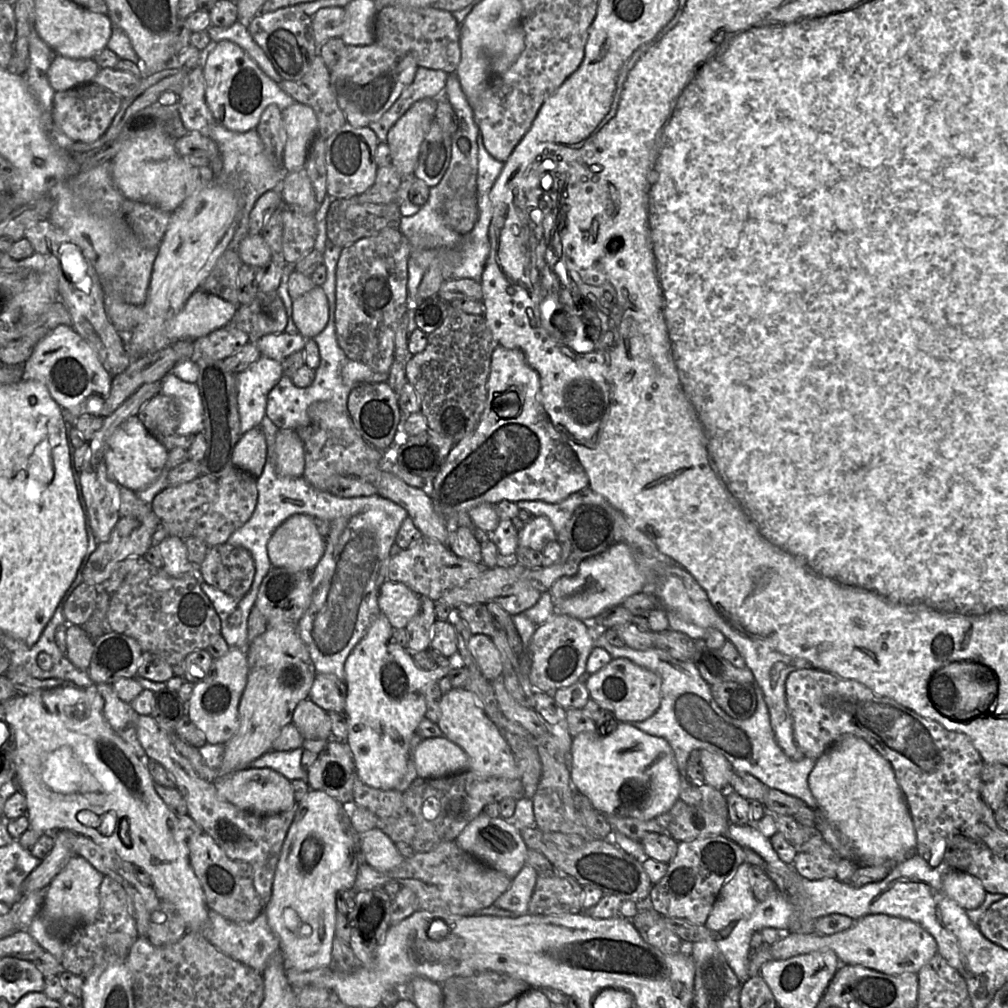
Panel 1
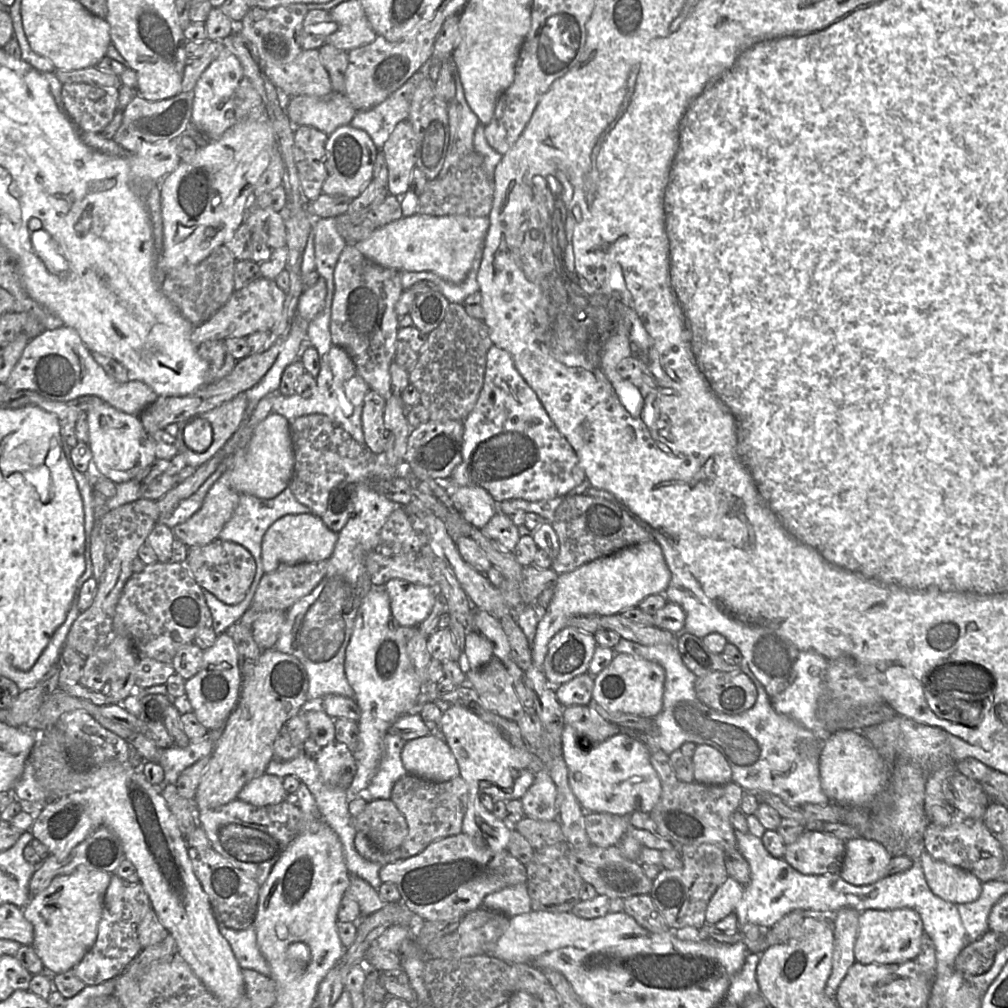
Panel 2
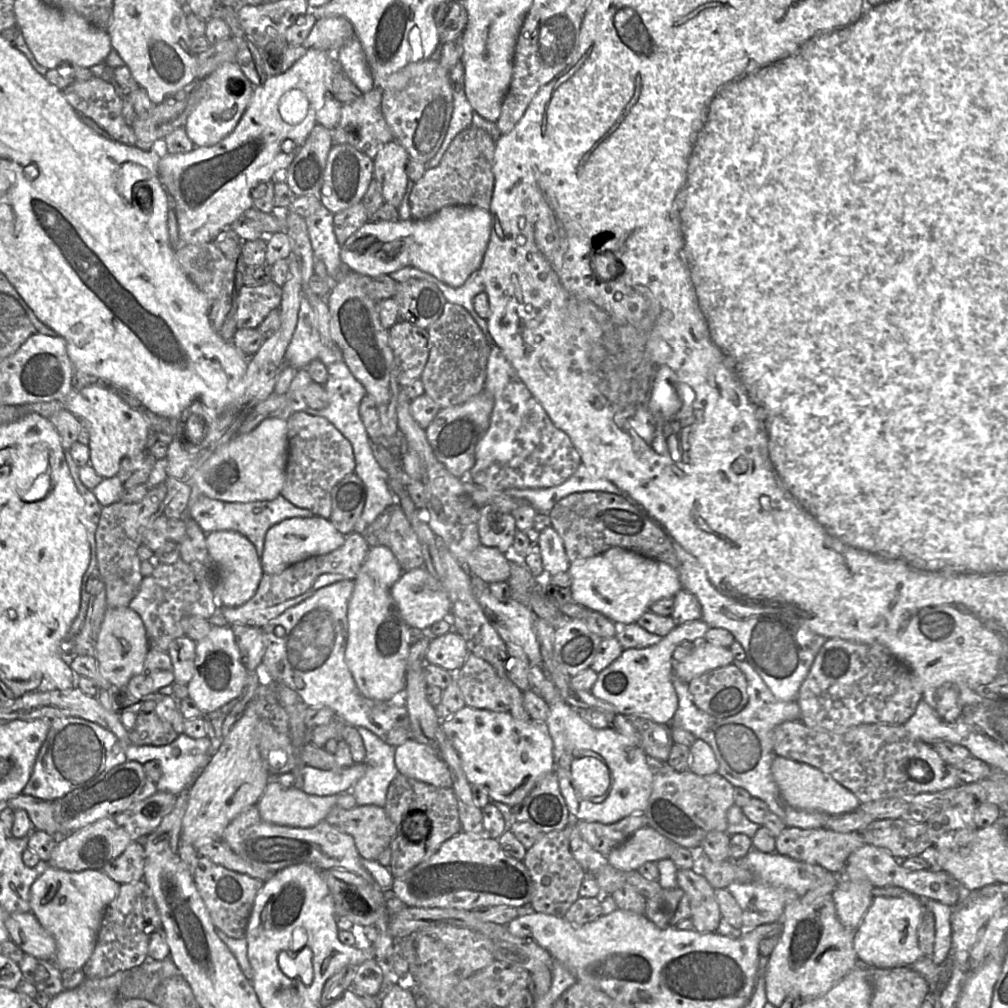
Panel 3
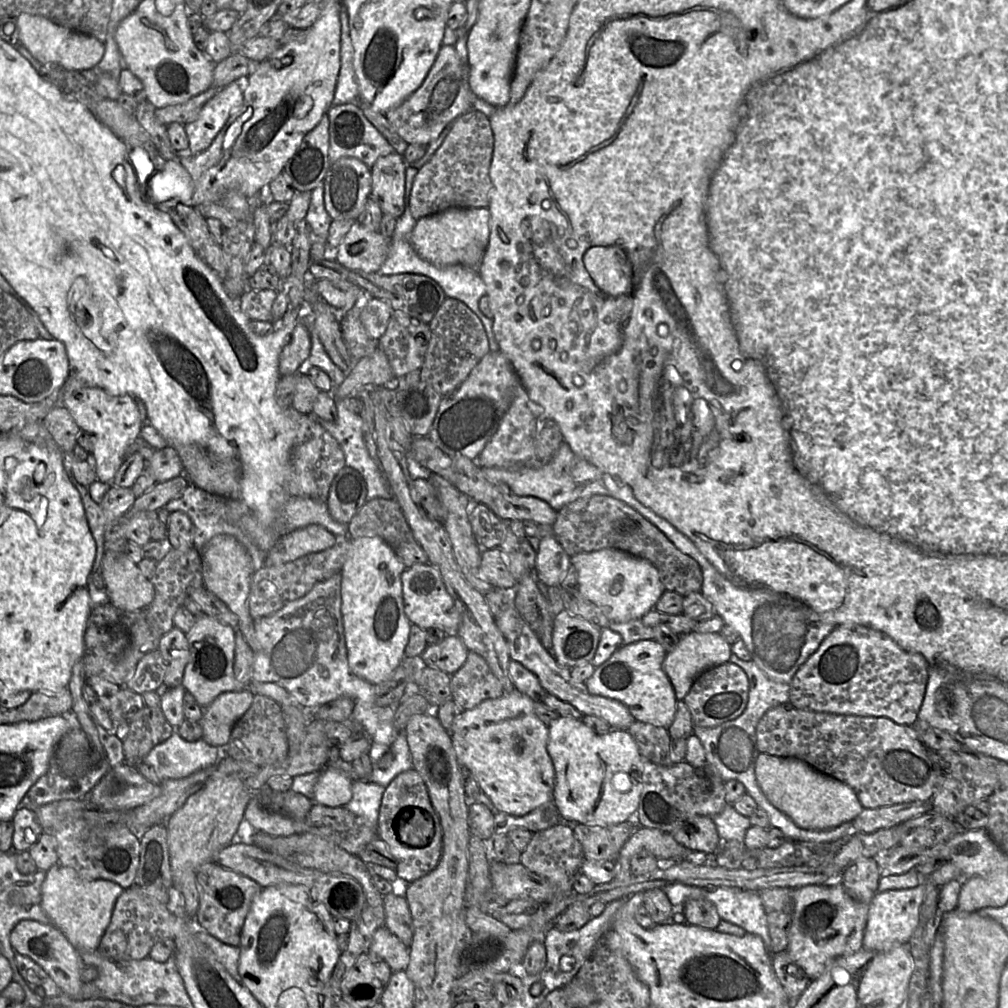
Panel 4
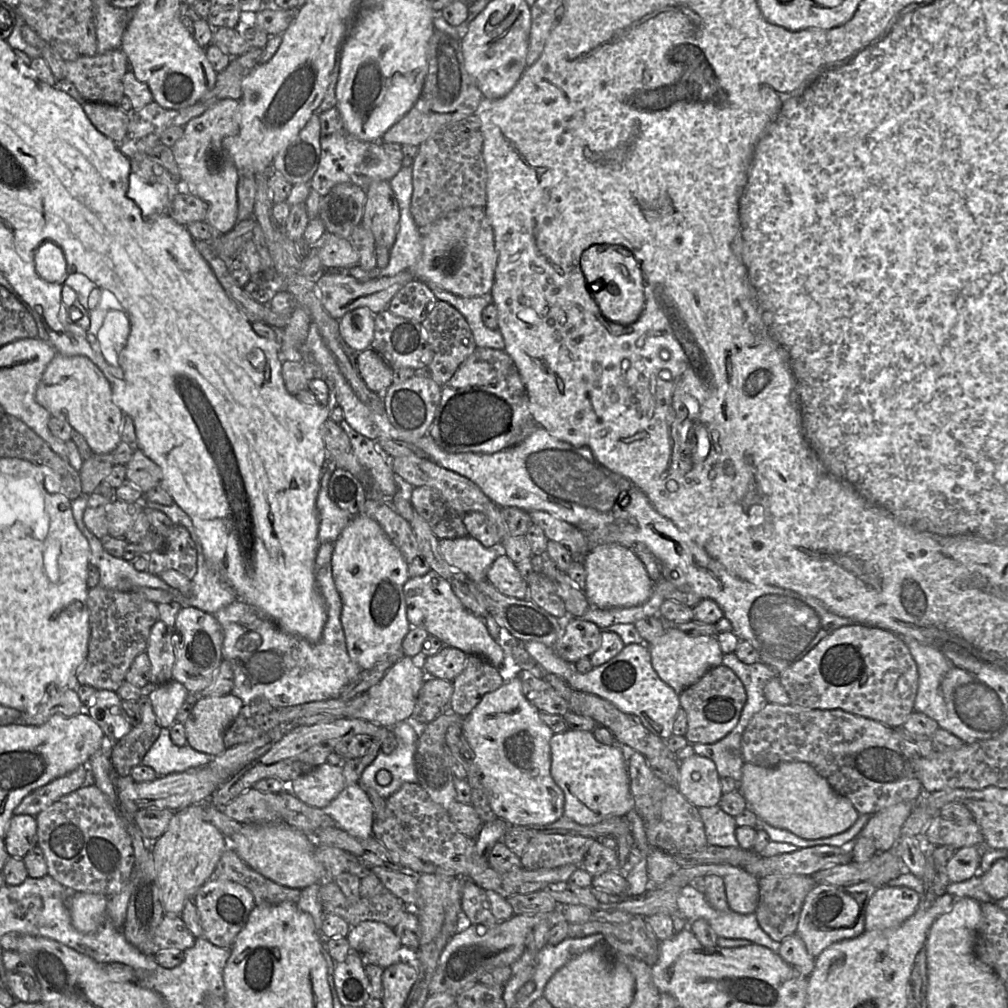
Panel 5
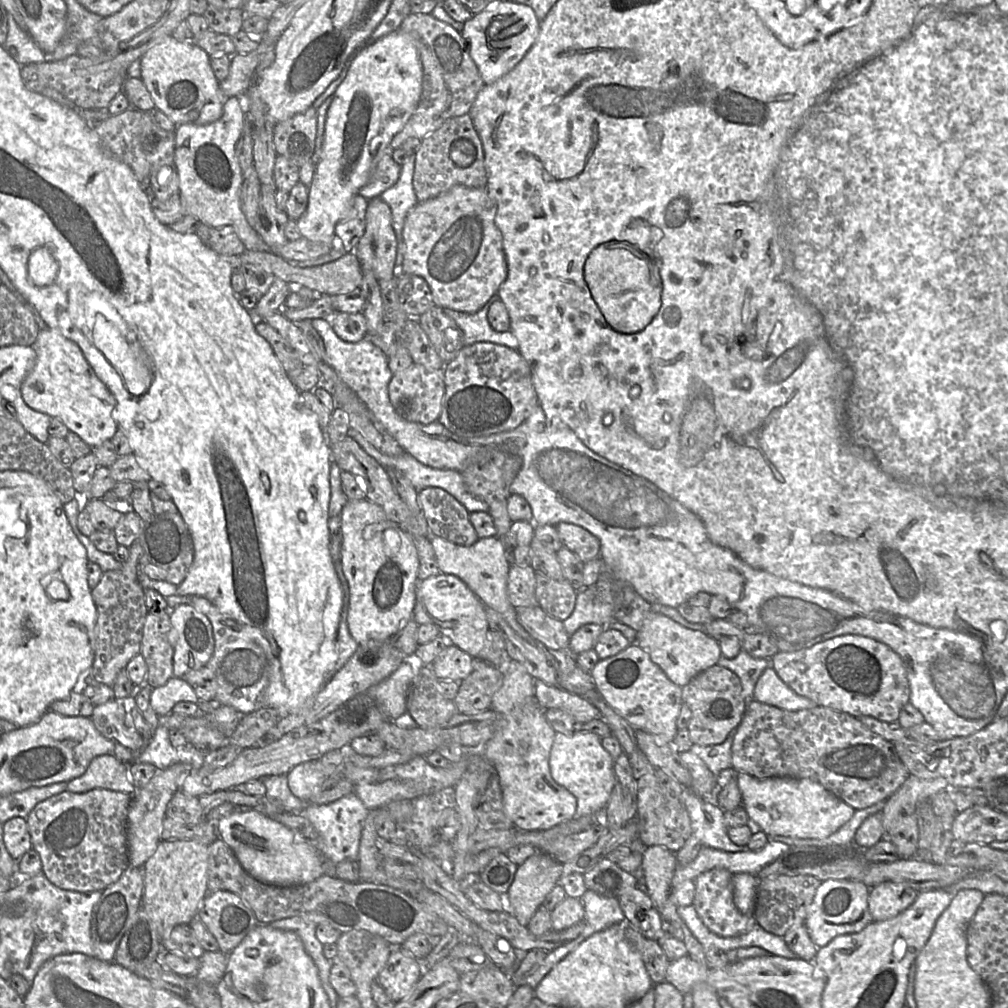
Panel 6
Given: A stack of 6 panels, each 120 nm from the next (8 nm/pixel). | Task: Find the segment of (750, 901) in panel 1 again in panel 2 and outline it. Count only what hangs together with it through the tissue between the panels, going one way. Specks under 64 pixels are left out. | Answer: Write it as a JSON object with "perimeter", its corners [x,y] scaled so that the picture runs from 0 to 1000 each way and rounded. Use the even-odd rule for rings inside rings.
{"perimeter":[[[726,870],[710,883],[700,903],[700,916],[708,918],[723,907],[728,906],[738,886],[738,878]]]}

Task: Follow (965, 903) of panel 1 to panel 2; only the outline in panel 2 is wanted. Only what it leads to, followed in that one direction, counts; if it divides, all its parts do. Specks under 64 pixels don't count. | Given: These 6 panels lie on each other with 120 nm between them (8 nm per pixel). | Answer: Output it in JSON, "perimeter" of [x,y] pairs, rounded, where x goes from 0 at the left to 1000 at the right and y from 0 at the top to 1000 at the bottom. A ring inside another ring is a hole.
{"perimeter":[[[919,843],[911,853],[922,881],[934,892],[957,897],[971,891],[974,875],[963,865],[929,853]]]}

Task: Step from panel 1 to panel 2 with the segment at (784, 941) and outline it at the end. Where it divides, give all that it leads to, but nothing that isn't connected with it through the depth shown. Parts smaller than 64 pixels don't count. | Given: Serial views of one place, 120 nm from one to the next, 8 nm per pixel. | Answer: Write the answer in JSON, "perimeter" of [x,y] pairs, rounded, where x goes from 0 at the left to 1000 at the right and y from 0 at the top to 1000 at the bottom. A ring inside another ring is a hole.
{"perimeter":[[[904,901],[858,903],[852,908],[851,927],[847,938],[848,952],[855,956],[893,956],[908,952],[913,944],[916,915]]]}

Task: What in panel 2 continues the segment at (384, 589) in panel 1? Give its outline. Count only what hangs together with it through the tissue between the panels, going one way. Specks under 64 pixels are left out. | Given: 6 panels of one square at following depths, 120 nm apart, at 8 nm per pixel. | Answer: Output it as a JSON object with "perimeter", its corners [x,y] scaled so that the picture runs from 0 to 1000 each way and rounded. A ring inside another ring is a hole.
{"perimeter":[[[388,574],[381,583],[386,591],[389,612],[395,620],[409,623],[425,612],[435,588],[430,583],[399,574]]]}

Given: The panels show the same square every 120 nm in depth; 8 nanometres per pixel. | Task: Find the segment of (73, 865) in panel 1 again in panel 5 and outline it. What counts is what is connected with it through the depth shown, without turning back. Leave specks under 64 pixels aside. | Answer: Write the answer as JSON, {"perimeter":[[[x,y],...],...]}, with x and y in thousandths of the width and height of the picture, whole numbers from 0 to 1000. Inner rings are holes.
{"perimeter":[[[75,884],[67,891],[73,921],[83,927],[96,925],[106,914],[106,890]]]}

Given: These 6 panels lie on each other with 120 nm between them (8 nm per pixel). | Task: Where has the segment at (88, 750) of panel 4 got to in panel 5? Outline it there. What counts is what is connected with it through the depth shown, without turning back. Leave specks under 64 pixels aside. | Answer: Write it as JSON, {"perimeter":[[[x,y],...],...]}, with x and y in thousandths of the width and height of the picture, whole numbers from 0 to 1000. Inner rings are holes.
{"perimeter":[[[87,758],[78,760],[71,766],[58,771],[28,788],[15,802],[14,808],[36,810],[61,791],[69,788],[80,781],[86,771]]]}

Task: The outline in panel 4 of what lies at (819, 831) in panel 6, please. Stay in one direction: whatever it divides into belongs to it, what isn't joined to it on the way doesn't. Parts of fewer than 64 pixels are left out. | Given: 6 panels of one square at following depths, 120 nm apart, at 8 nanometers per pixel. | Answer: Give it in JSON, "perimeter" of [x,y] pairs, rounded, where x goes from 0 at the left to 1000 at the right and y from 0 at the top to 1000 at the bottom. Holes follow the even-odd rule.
{"perimeter":[[[754,747],[749,757],[751,777],[761,793],[791,819],[819,823],[845,815],[856,804],[847,784],[789,751]]]}

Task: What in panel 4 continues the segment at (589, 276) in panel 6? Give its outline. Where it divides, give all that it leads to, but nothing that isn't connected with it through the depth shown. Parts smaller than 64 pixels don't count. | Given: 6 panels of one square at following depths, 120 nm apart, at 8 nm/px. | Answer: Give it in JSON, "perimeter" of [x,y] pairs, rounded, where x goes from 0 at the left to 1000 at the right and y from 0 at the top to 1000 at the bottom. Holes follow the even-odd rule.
{"perimeter":[[[597,243],[584,246],[578,260],[591,284],[600,292],[612,295],[626,290],[626,260],[616,246]]]}

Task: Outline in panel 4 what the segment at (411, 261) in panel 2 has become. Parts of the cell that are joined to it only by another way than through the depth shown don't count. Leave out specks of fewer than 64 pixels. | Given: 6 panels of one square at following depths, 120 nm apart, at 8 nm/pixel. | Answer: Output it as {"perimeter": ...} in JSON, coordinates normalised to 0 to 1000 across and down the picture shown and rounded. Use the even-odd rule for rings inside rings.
{"perimeter":[[[449,205],[413,219],[407,241],[414,252],[435,264],[476,262],[486,233],[486,210],[481,206]],[[352,220],[336,244],[329,249],[329,254],[335,261],[345,267],[372,271],[384,256],[386,246],[387,239],[383,238],[377,230],[368,229],[356,220]]]}

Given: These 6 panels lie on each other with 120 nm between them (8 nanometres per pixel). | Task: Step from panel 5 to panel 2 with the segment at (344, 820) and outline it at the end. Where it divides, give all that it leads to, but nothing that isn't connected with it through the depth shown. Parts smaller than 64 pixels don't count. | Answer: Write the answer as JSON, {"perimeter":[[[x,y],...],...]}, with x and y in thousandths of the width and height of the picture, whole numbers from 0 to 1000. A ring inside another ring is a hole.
{"perimeter":[[[384,727],[381,732],[381,745],[372,769],[362,784],[354,791],[365,796],[387,793],[391,778],[404,769],[398,754],[398,746],[403,735],[394,729]]]}

